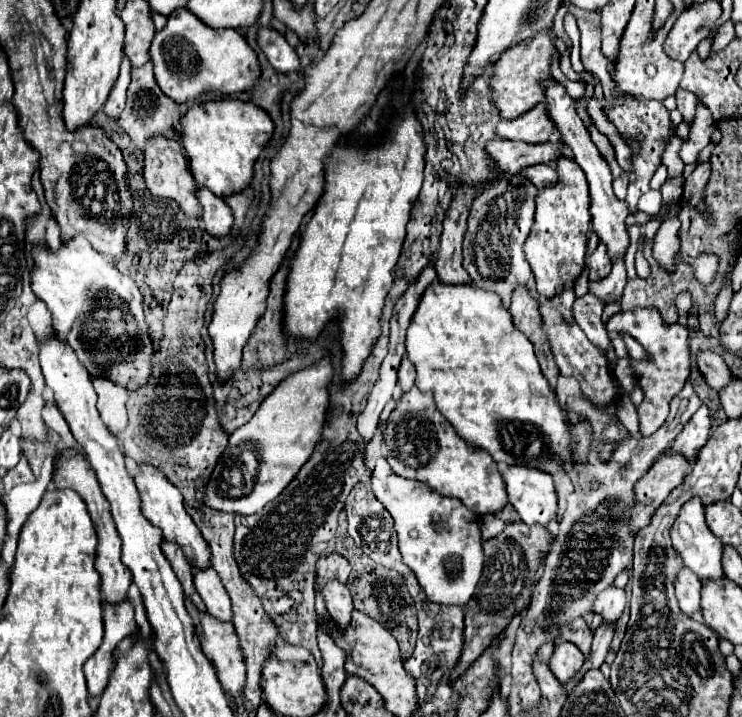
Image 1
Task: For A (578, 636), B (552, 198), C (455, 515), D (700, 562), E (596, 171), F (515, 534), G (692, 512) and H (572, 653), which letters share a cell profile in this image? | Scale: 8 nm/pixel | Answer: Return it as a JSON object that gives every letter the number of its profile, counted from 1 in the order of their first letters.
{"A":1,"B":2,"C":3,"D":4,"E":5,"F":6,"G":4,"H":7}

